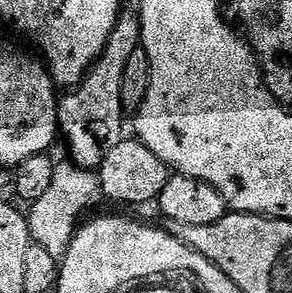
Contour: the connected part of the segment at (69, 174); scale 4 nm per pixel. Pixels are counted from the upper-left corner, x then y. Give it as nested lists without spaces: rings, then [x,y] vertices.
[[[73,162],[66,163],[56,163],[53,178],[49,182],[49,190],[45,190],[41,198],[33,201],[30,205],[31,212],[26,213],[34,244],[42,246],[51,257],[57,258],[60,262],[65,258],[65,254],[69,254],[69,246],[84,219],[83,212],[97,207],[105,200],[101,190],[101,178],[96,169],[82,168]]]

